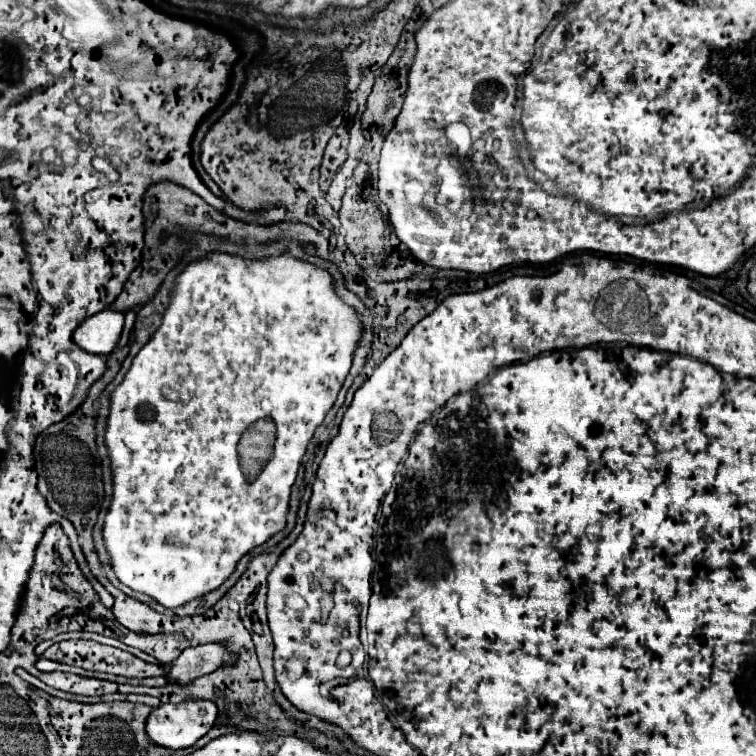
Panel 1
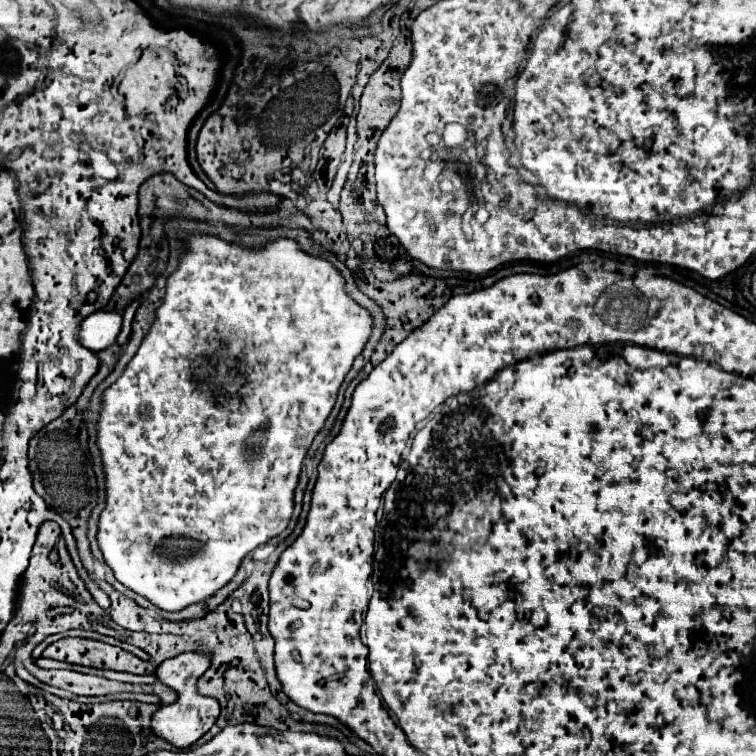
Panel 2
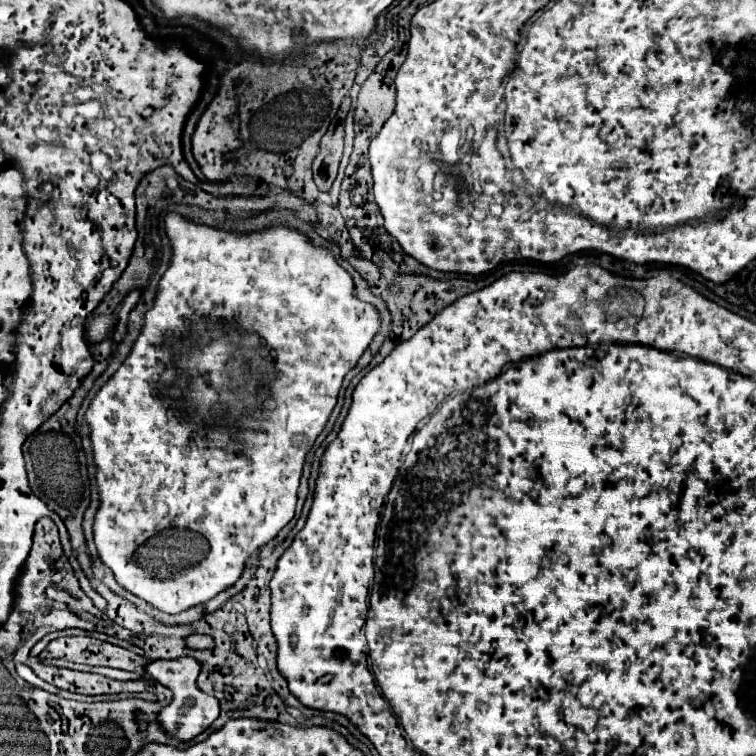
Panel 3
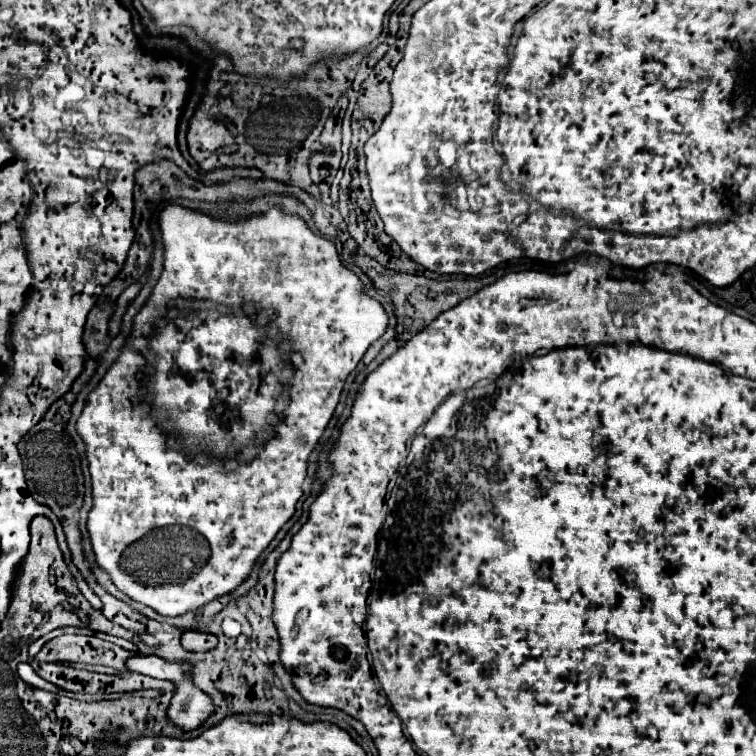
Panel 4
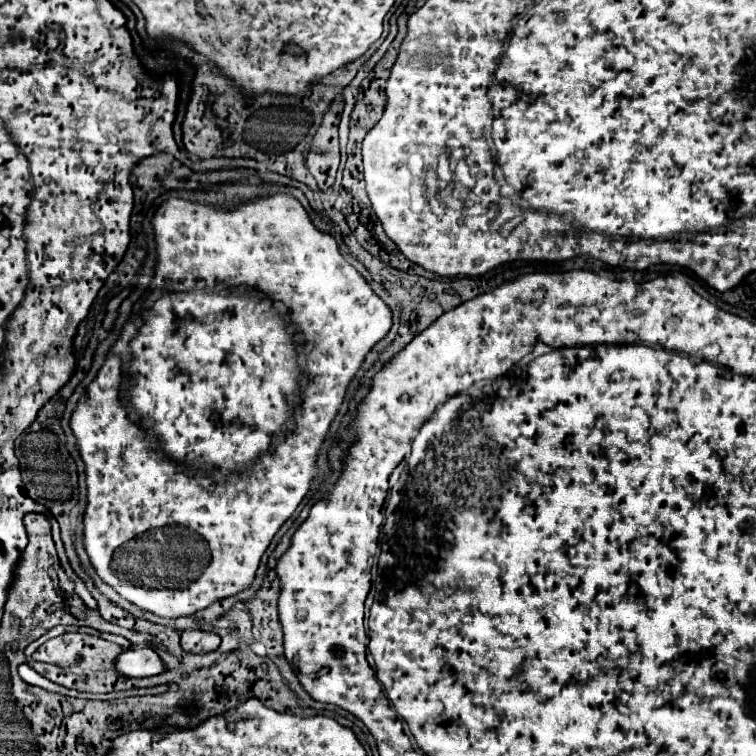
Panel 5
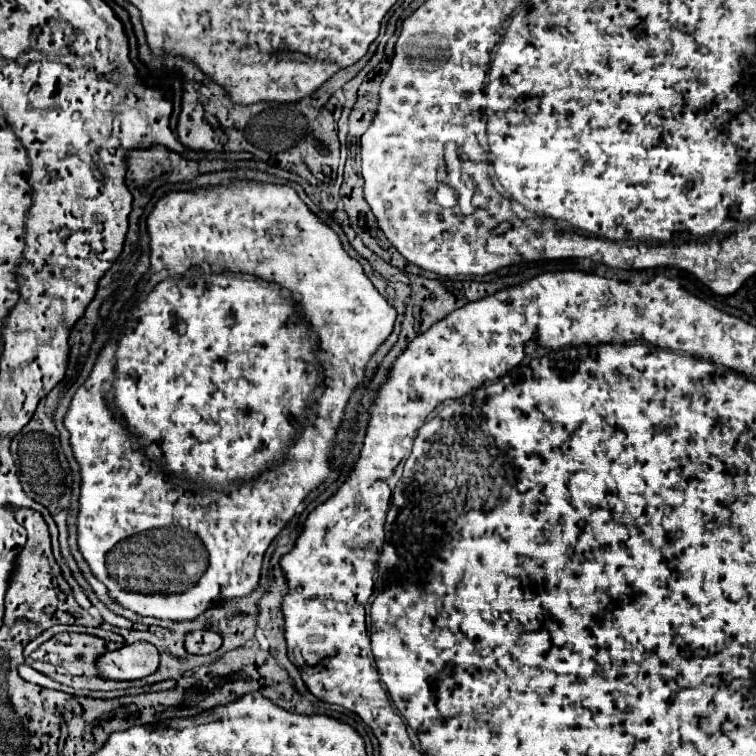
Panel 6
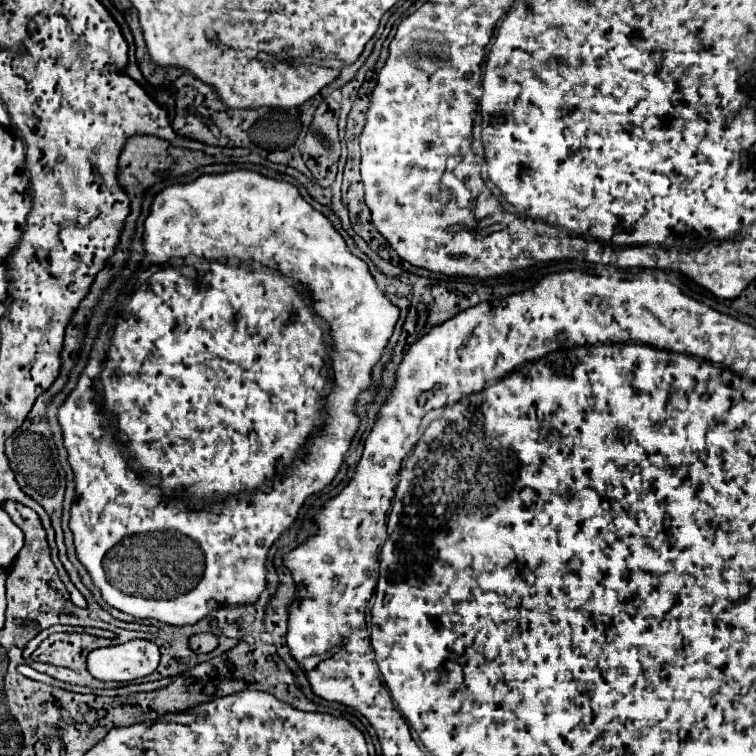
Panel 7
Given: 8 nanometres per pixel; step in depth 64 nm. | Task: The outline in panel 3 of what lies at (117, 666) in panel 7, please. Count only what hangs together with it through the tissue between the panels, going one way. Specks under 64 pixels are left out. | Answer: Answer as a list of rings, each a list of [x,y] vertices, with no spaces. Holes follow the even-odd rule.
[[[182,656],[182,658],[174,658],[174,660],[156,660],[156,662],[150,662],[146,666],[146,674],[168,686],[173,692],[173,699],[171,703],[160,710],[160,726],[166,734],[178,738],[180,742],[190,742],[192,738],[196,738],[198,734],[202,734],[206,728],[212,726],[212,722],[218,718],[220,714],[220,704],[214,696],[208,696],[204,694],[198,686],[196,686],[196,678],[202,670],[202,664],[196,660],[196,658],[188,658],[188,656]]]

